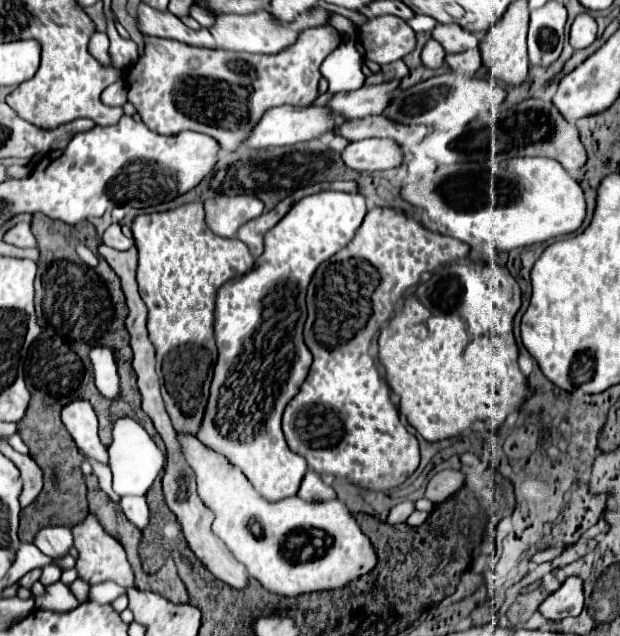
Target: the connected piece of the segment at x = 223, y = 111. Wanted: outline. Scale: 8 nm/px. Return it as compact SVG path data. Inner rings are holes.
M322 25L300 31L296 43L278 54L252 54L252 59L230 59L234 51L200 49L172 39L146 37L144 57L130 67L128 101L136 105L142 121L156 133L178 135L180 131L190 129L214 137L226 151L236 151L266 109L278 105L310 105L318 97L318 81L322 75L308 75L306 71L300 71L300 67L310 67L310 63L314 63L314 55L318 55L318 63L322 63L324 57L340 45L340 41L342 37L334 27Z

